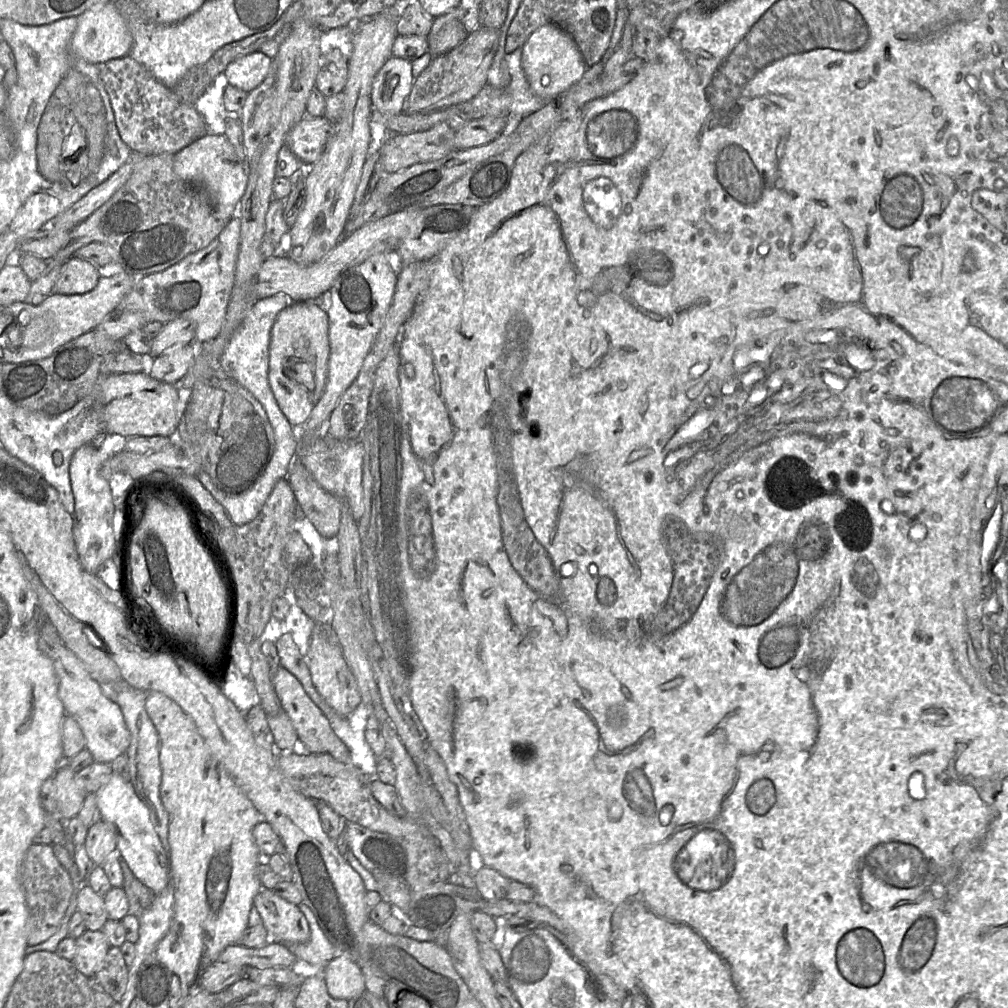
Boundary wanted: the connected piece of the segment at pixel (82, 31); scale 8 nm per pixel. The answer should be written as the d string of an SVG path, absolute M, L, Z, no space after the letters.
M113 1L95 5L76 17L78 24L69 43L70 53L85 61L99 65L110 59L130 53L134 43L133 31Z

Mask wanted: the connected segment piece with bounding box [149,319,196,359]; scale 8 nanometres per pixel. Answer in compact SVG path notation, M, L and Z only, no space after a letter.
M176 319L163 325L158 335L152 339L149 356L155 359L178 346L193 342L195 332L194 324L184 319Z

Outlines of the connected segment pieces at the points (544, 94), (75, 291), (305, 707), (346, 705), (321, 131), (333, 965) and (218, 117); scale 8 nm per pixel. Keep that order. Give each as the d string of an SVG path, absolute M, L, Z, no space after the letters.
M545 24L530 35L522 48L521 65L530 88L546 103L568 91L588 67L572 36L555 24Z
M77 257L69 258L61 268L54 293L79 295L94 289L99 281L98 268L92 263Z
M280 666L272 676L272 684L281 709L289 717L298 740L304 748L313 754L330 754L337 761L349 764L350 753L348 748L333 732L327 718L306 693L299 680Z
M315 623L306 654L312 682L330 707L339 715L348 717L361 703L357 681L344 657L338 637L331 624Z
M306 113L286 135L285 146L303 163L313 164L321 157L332 129L333 122L325 117Z
M345 955L334 957L325 966L321 976L324 978L328 993L335 999L349 1001L366 990L358 964Z
M223 71L209 81L204 94L195 103L195 108L205 120L207 134L225 134L228 113L223 104L223 95L227 85Z

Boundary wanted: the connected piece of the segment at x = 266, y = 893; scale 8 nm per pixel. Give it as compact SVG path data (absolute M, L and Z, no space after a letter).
M262 888L254 897L253 906L261 915L269 943L287 946L309 940L310 929L304 914L272 890Z

